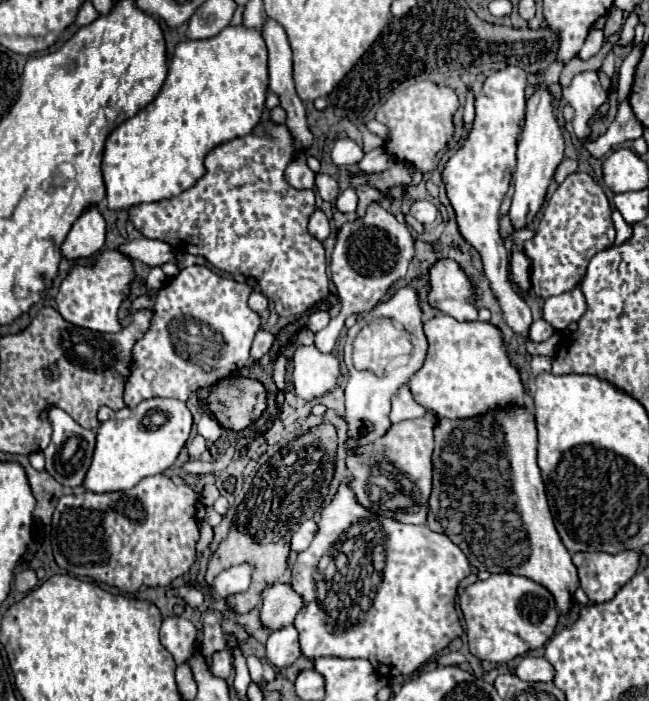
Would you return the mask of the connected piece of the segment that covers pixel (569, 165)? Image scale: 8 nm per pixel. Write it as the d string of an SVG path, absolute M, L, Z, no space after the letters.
M565 158L565 160L557 166L557 170L555 170L555 180L557 180L557 184L561 184L561 182L563 182L563 178L565 178L567 174L575 172L575 170L577 170L577 160Z

